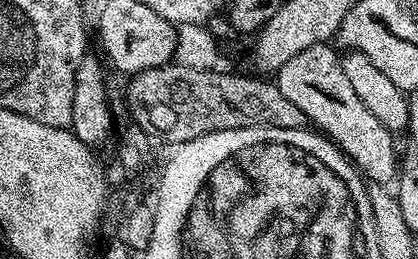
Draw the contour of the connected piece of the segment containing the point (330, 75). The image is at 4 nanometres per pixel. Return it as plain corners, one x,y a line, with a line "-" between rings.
321,44
298,52
291,60
286,60
275,75
274,81
280,87
282,96
302,108
305,119
320,134
327,136
340,147
344,157
360,171
368,182
388,184
397,177
396,142
393,131
386,129
382,120
358,100
346,72
342,72
342,58
331,50
331,45

